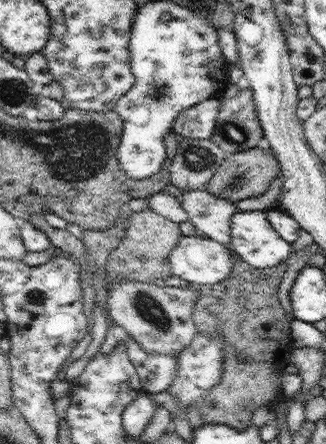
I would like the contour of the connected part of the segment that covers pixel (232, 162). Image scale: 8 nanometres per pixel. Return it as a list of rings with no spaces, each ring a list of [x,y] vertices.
[[[252,148],[245,152],[227,155],[205,188],[210,195],[236,204],[247,198],[264,195],[280,171],[281,168],[273,152],[264,151],[262,148]]]

